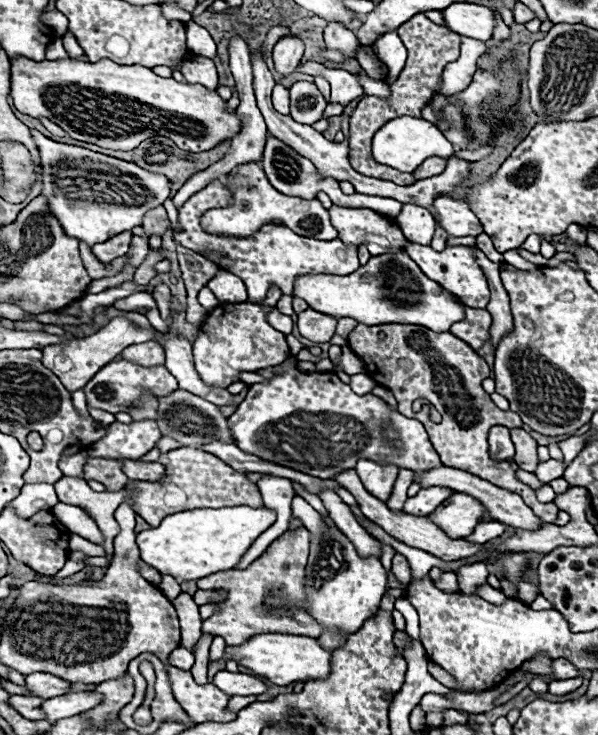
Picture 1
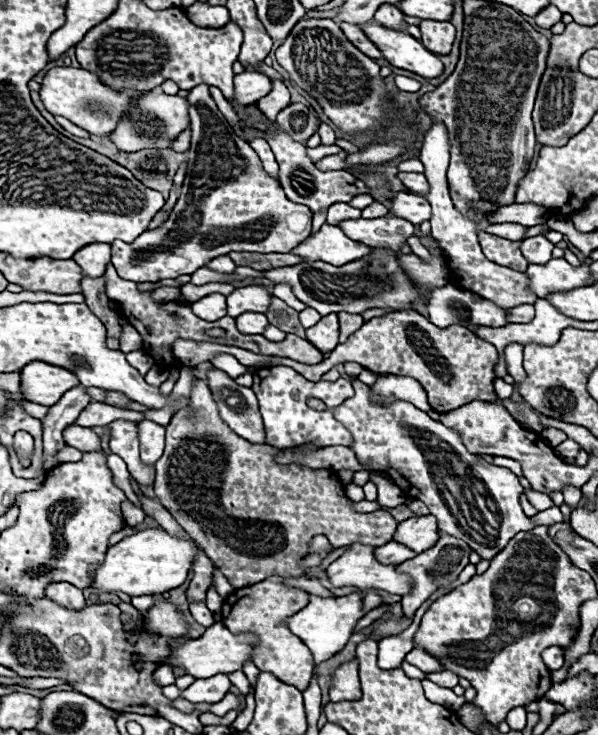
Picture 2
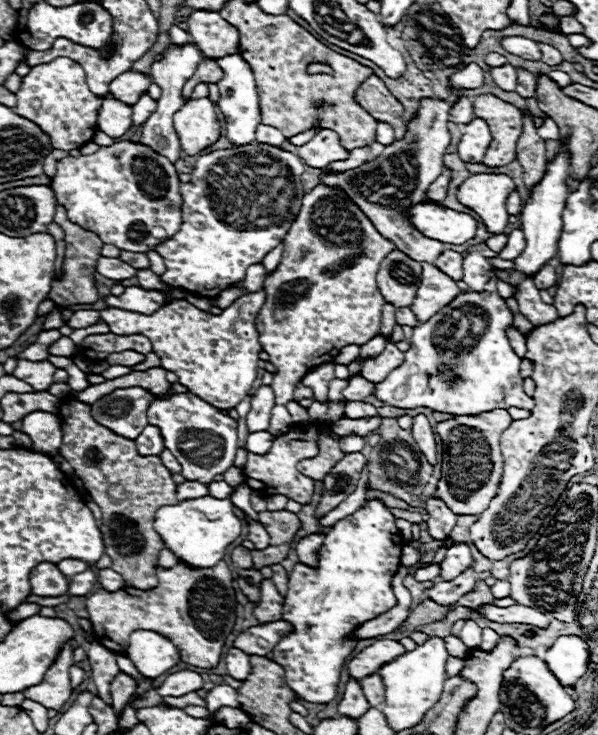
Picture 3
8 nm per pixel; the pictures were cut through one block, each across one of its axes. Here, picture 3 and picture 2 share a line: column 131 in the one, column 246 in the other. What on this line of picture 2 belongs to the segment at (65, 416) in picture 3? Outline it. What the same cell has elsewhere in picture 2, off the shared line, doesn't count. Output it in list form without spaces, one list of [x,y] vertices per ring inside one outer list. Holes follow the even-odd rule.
[[[204,380],[194,382],[188,410],[174,414],[166,428],[166,450],[156,462],[154,494],[234,588],[258,584],[268,576],[290,578],[314,570],[300,568],[298,562],[316,534],[328,536],[334,548],[356,540],[372,546],[392,540],[398,522],[384,510],[356,512],[336,472],[276,464],[276,452],[282,450],[252,444],[232,432],[220,418]]]

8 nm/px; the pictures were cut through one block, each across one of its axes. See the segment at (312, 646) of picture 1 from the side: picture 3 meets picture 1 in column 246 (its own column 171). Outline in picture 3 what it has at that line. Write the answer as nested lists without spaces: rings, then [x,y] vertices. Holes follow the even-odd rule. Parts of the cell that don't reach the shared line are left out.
[[[152,630],[130,634],[128,658],[146,678],[158,678],[182,660],[178,648],[166,636]]]

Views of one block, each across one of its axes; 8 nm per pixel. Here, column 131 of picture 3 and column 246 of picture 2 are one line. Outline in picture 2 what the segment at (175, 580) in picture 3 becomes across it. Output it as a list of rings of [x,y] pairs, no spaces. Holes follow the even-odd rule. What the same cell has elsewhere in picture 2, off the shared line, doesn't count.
[[[272,576],[260,584],[252,584],[248,588],[240,588],[232,592],[222,606],[222,622],[230,632],[252,632],[258,642],[254,644],[252,662],[262,670],[274,674],[278,680],[296,686],[298,690],[306,690],[312,678],[314,670],[314,658],[308,646],[294,636],[286,624],[284,618],[292,616],[294,612],[300,612],[304,606],[308,606],[310,594],[298,588],[288,588],[282,584],[280,576]]]

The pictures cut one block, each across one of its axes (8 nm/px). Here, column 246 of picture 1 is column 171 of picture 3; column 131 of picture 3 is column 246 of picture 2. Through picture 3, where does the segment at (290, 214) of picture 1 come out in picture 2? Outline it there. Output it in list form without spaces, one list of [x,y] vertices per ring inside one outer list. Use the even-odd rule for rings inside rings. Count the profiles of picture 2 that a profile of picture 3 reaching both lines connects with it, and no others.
[[[198,84],[188,94],[190,102],[190,128],[192,128],[192,146],[188,158],[186,180],[180,188],[180,198],[170,212],[170,218],[164,226],[142,232],[132,244],[114,240],[112,264],[124,280],[132,282],[160,282],[166,278],[178,278],[182,274],[192,274],[196,268],[208,264],[212,258],[230,254],[230,252],[290,252],[296,244],[304,242],[312,230],[312,212],[306,206],[300,206],[284,196],[280,182],[268,176],[262,170],[260,158],[250,148],[246,140],[232,132],[230,124],[224,120],[216,108],[208,84]]]

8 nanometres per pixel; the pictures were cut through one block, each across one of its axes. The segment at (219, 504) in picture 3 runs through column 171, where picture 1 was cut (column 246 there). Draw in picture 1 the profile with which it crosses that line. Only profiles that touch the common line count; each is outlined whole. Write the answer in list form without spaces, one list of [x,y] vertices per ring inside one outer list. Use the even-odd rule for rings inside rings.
[[[224,506],[224,508],[194,508],[170,514],[162,520],[158,528],[142,530],[136,536],[136,544],[140,548],[140,558],[156,568],[162,574],[170,574],[176,580],[200,580],[204,576],[210,576],[214,572],[226,572],[234,568],[240,560],[240,556],[248,550],[248,546],[266,530],[272,526],[276,514],[268,508],[250,508],[250,506]]]

